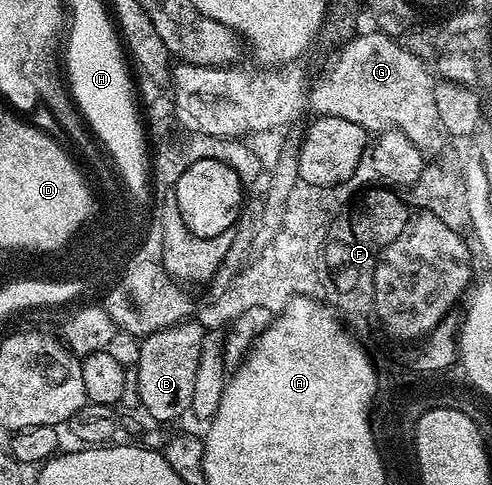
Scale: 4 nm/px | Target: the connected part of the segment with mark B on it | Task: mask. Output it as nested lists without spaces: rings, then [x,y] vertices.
[[[186,321],[151,333],[140,340],[141,352],[137,355],[137,395],[151,418],[169,423],[189,411],[191,396],[195,390],[195,373],[199,370],[206,338],[207,332],[197,321]]]

